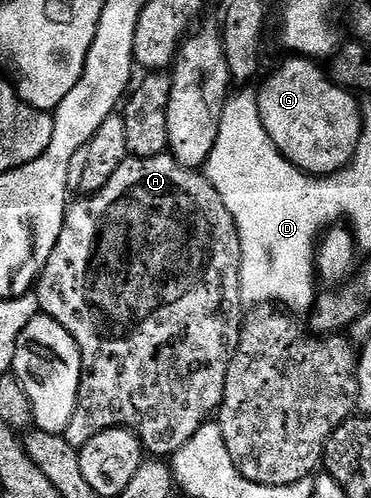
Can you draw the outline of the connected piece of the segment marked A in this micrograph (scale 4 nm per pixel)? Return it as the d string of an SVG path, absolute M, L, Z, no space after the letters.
M170 154L153 158L128 155L127 160L117 166L113 178L109 178L97 194L83 196L68 207L61 226L61 238L57 238L57 246L53 246L53 254L49 254L39 274L37 295L40 313L61 322L61 326L69 330L73 342L77 342L83 363L77 406L73 410L73 418L69 418L69 426L61 434L69 446L84 448L89 438L97 438L97 434L105 430L127 428L135 433L152 457L171 458L181 451L189 438L193 438L193 434L197 434L197 430L201 430L203 424L216 415L219 405L223 403L231 355L235 353L243 332L245 305L241 298L241 238L237 222L233 222L233 214L229 214L225 202L221 202L221 194L217 194L202 171L177 163Z

